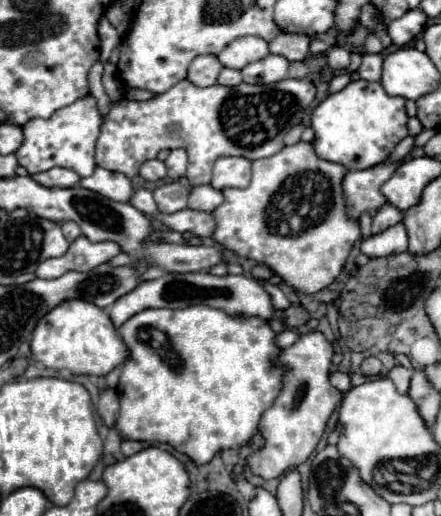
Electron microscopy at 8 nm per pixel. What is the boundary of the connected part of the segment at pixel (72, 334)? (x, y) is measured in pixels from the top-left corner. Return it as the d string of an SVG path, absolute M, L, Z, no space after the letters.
M84 300L62 302L56 306L56 310L44 314L44 318L40 318L32 330L30 350L32 358L42 362L46 368L70 370L72 374L106 376L118 364L128 360L128 348L116 336L116 328L108 314L98 306L92 306L92 302Z

